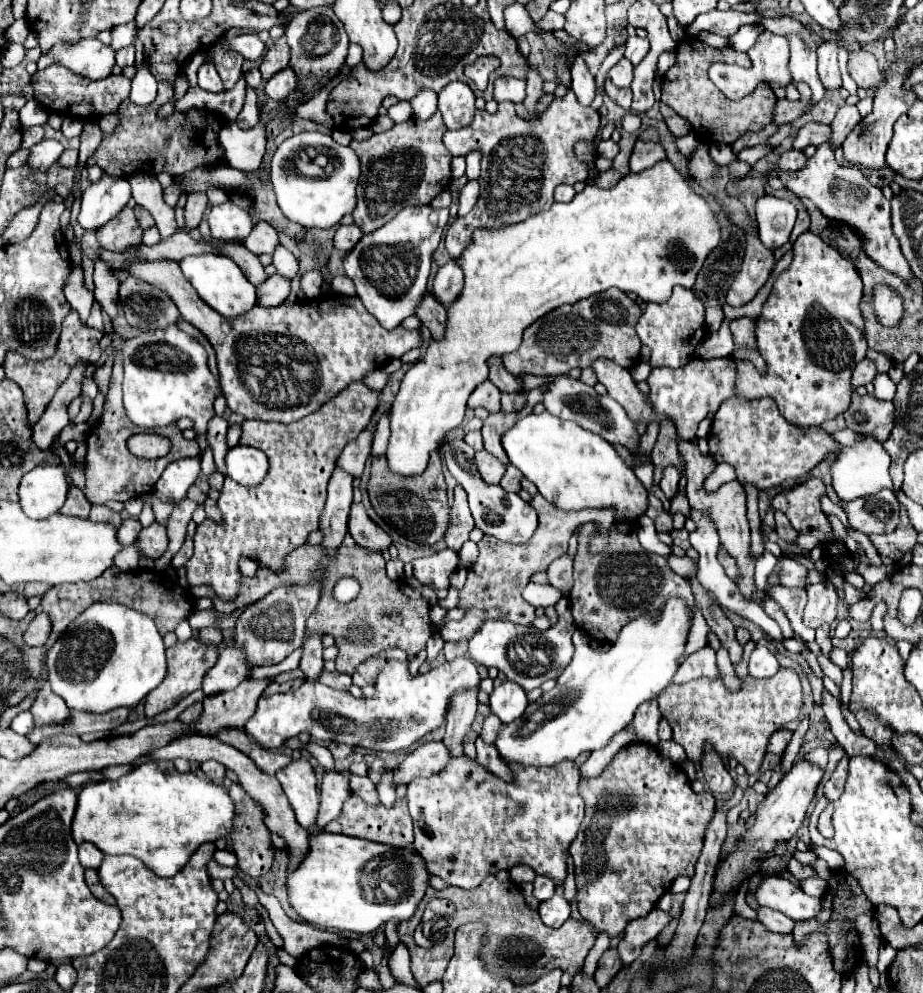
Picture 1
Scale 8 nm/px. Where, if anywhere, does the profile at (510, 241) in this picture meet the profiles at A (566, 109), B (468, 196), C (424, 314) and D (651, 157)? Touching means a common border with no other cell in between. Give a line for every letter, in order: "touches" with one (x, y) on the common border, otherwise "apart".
A: touches (500, 228)
B: apart
C: touches (445, 327)
D: touches (647, 167)

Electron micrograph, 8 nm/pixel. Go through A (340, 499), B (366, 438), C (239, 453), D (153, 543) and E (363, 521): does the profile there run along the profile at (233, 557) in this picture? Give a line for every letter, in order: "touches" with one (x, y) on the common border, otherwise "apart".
A: touches (326, 497)
B: touches (349, 441)
C: touches (265, 473)
D: apart
E: apart

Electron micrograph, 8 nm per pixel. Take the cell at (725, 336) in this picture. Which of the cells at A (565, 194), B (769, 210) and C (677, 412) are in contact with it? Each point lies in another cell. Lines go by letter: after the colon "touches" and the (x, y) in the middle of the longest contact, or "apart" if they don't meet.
A: apart
B: apart
C: touches (712, 358)

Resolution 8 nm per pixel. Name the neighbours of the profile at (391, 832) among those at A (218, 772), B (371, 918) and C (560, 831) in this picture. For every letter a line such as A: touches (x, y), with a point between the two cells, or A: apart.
A: apart
B: touches (367, 839)
C: touches (411, 820)

